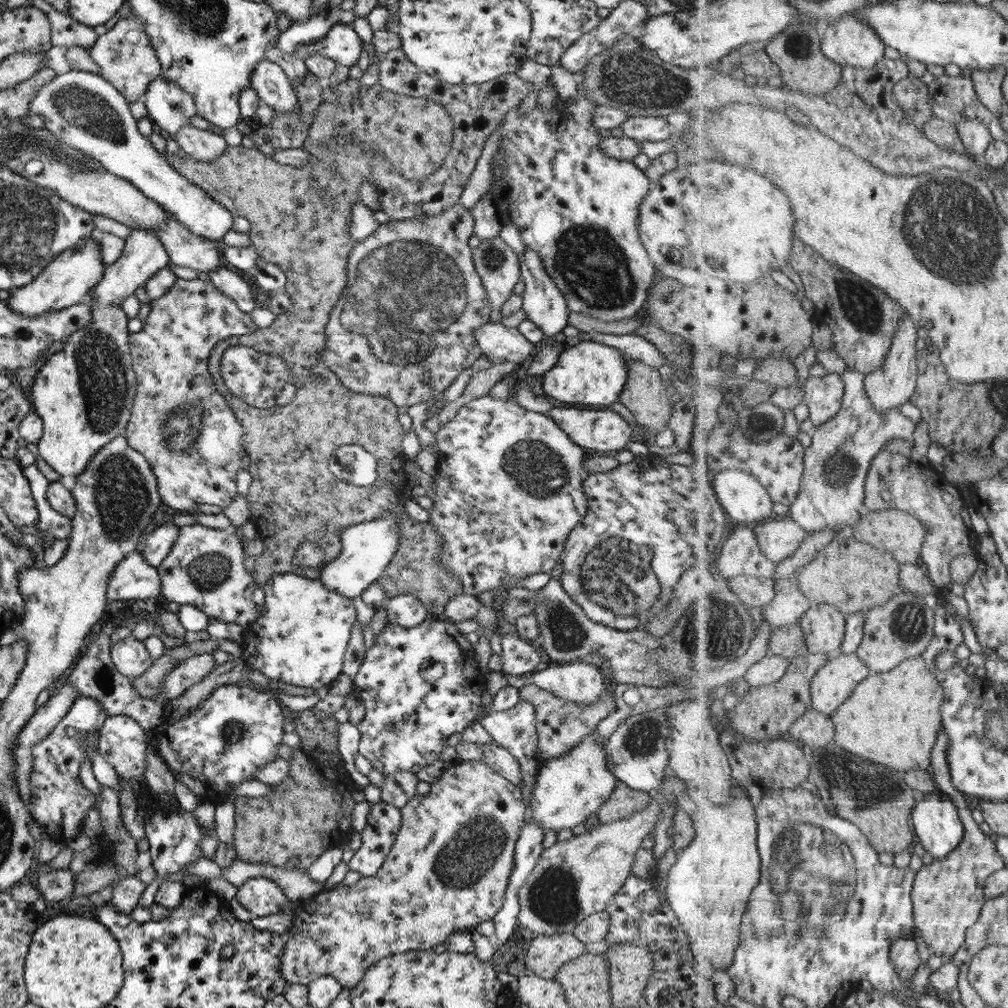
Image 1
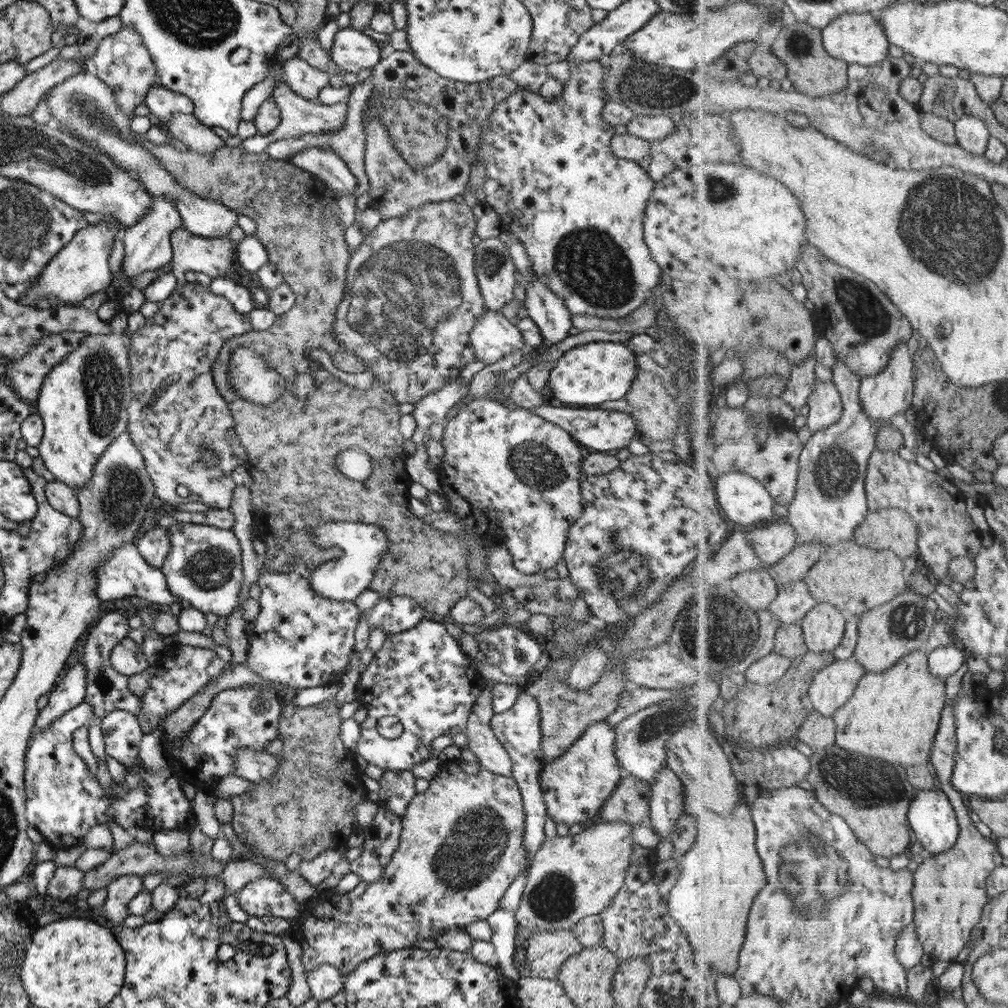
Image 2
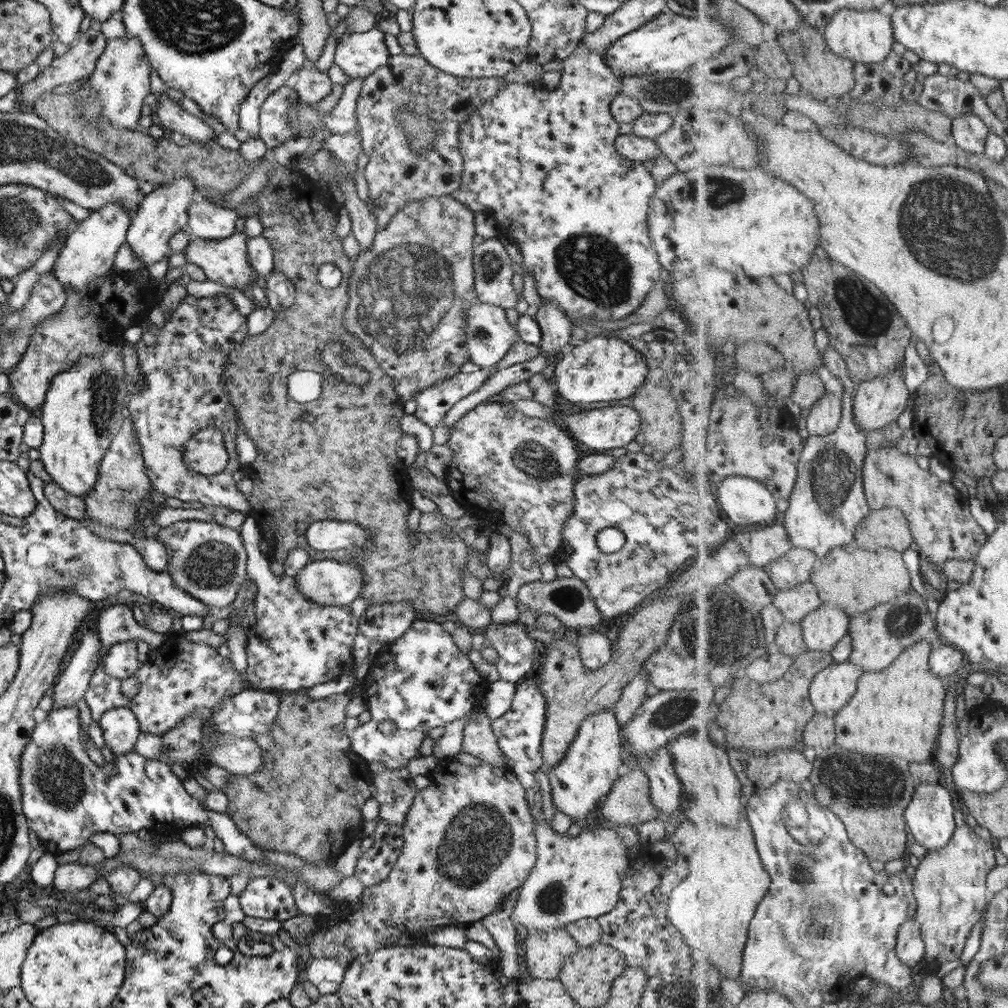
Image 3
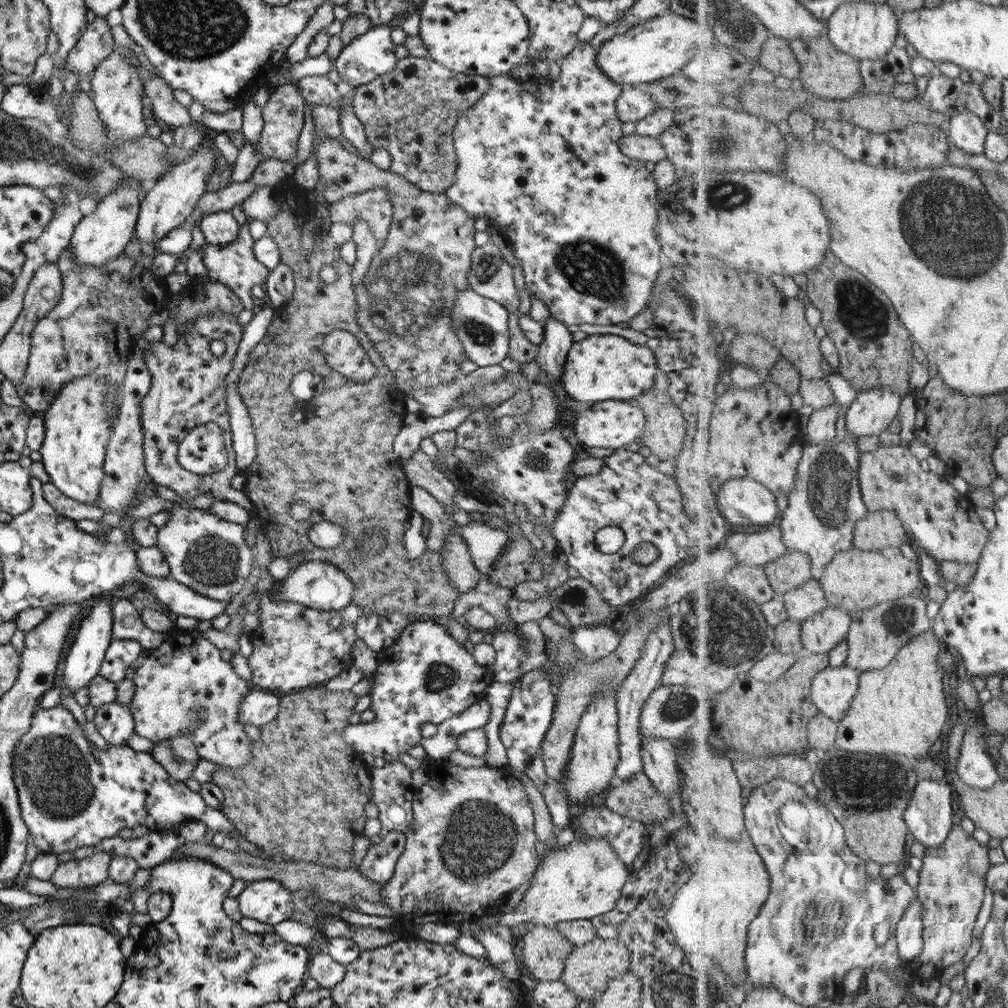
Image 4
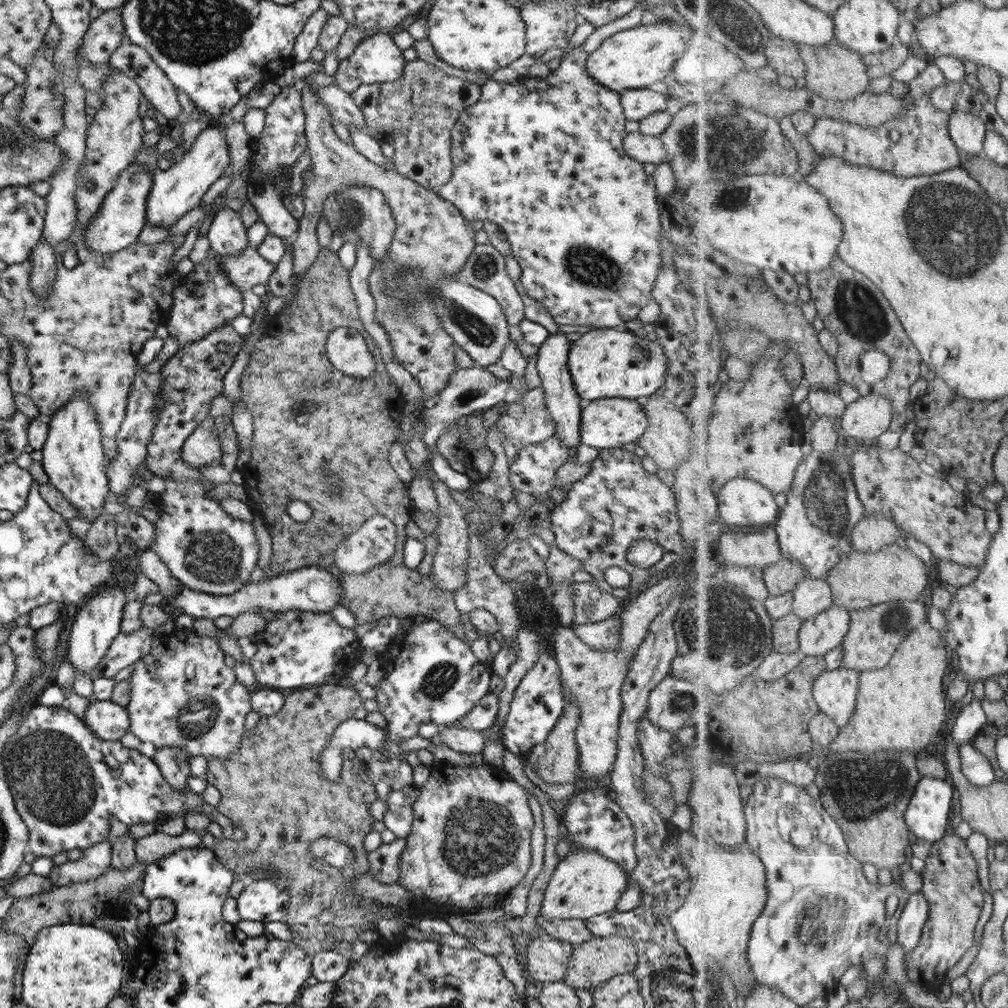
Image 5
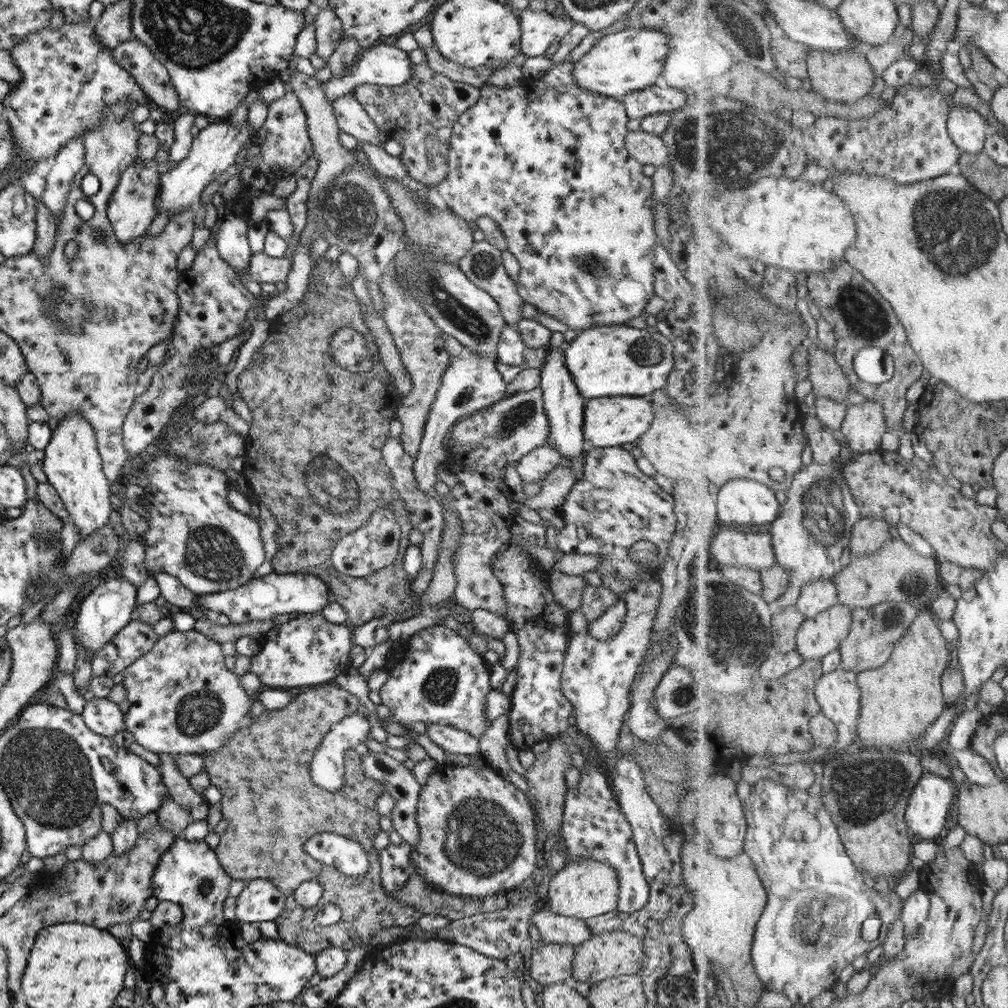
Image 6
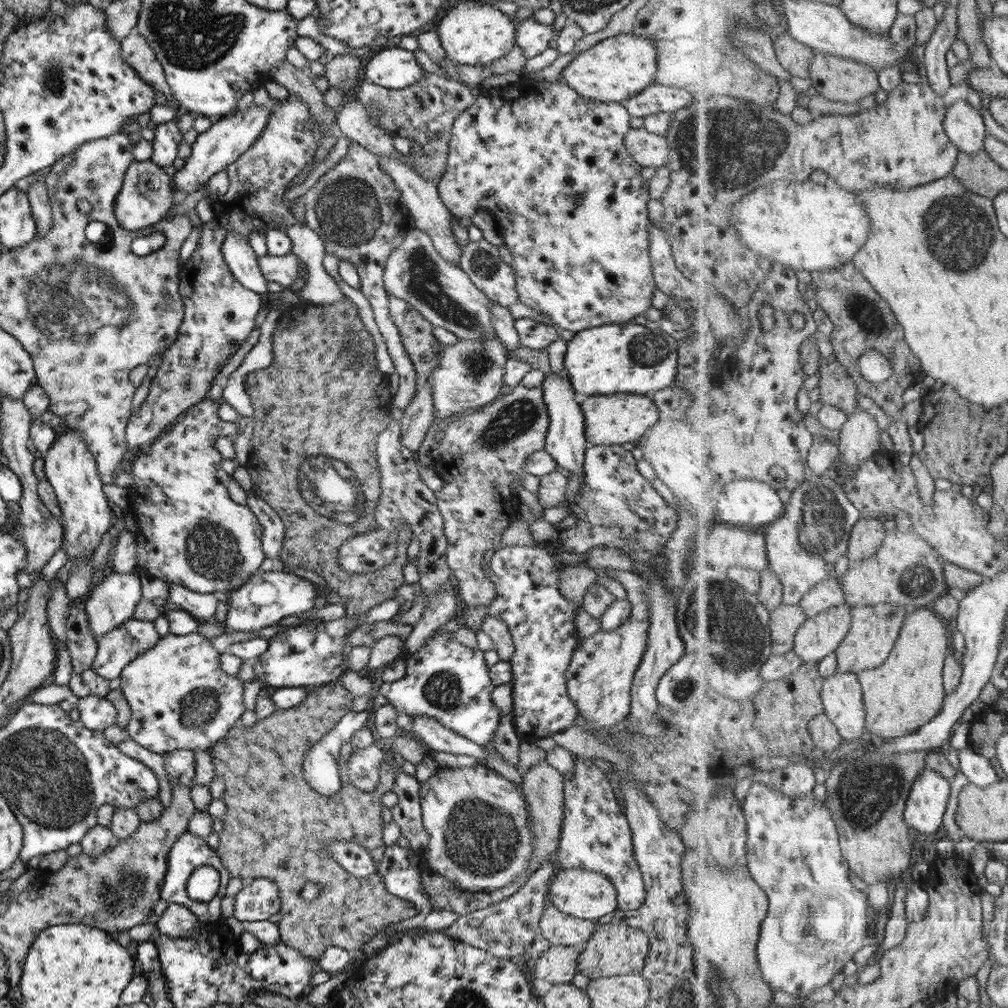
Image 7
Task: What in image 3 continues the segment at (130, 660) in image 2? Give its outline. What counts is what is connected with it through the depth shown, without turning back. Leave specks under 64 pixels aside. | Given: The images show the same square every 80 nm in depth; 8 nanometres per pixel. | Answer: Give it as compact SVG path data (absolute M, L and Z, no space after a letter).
M121 641L106 650L102 661L110 677L123 680L134 676L134 672L142 665L137 661L135 645L133 641Z

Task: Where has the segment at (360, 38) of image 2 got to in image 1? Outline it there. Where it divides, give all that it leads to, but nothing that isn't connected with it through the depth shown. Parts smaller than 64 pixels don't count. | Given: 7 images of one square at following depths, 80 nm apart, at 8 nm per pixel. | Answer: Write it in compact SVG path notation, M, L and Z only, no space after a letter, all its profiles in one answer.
M337 22L319 42L295 47L293 55L303 58L316 52L326 55L337 65L342 64L349 68L357 62L362 46L362 42L351 28Z

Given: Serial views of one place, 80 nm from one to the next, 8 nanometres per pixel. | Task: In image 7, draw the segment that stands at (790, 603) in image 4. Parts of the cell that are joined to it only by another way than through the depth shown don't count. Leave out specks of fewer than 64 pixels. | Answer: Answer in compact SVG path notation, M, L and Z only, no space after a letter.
M829 579L819 583L800 602L808 617L817 616L823 611L846 604L845 591L840 580Z

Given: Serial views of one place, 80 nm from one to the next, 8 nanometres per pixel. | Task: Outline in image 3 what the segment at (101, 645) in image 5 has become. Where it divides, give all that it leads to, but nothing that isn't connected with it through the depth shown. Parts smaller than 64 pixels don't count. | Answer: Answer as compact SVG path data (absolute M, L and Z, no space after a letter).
M96 619L94 625L87 628L71 654L67 666L63 668L49 694L53 699L53 709L75 706L87 690L89 679L98 661L100 642L96 635Z

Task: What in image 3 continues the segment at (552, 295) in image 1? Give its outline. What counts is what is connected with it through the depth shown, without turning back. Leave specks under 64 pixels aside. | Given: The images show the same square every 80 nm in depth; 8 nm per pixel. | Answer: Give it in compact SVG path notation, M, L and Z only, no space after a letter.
M547 299L540 300L533 319L541 331L541 340L537 348L545 354L555 354L558 351L559 360L563 351L571 345L569 331L573 324L554 302Z

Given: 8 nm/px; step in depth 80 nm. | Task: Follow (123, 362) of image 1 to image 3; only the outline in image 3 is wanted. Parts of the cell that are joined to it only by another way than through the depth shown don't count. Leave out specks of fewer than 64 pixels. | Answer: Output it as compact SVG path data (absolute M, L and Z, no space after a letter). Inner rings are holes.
M178 176L165 184L154 186L153 190L146 194L134 211L132 220L126 230L125 242L129 249L143 264L144 268L149 264L155 264L162 258L168 260L172 254L169 251L169 237L180 229L186 227L187 205L197 199L194 182L188 176ZM113 343L102 350L100 357L88 357L81 355L68 371L56 374L45 392L43 404L40 406L42 422L42 442L39 445L39 461L51 482L57 484L61 490L65 490L71 496L82 498L93 488L97 482L99 462L103 458L113 437L124 420L129 416L124 411L126 397L128 396L128 384L126 374L123 371L123 357L121 356L122 343Z

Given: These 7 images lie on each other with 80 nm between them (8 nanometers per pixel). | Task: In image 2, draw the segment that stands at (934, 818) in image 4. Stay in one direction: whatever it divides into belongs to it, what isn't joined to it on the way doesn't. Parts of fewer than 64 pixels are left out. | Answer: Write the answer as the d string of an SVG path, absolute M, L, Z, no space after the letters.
M921 790L912 799L908 821L917 840L932 854L947 852L960 838L956 809L943 790Z

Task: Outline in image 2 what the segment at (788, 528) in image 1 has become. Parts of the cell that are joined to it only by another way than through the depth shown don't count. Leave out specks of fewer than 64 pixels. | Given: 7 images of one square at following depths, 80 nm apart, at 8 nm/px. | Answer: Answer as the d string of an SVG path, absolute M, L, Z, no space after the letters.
M788 522L749 529L748 539L766 565L784 559L799 544L798 532Z

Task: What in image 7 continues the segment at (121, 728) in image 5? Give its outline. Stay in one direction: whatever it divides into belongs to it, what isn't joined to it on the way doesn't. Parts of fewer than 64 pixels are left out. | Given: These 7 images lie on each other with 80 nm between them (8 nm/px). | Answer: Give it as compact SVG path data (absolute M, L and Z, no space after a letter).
M89 694L72 701L79 711L78 722L84 728L101 732L115 723L115 707L105 697Z

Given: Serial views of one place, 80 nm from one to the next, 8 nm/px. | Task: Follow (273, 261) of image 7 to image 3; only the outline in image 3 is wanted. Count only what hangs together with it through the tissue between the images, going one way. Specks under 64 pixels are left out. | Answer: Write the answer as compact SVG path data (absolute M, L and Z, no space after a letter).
M243 231L233 233L223 240L206 240L196 237L194 240L189 240L189 244L185 246L185 260L189 264L199 266L204 272L206 280L217 281L242 292L245 284L251 282L256 274L247 261L247 238Z

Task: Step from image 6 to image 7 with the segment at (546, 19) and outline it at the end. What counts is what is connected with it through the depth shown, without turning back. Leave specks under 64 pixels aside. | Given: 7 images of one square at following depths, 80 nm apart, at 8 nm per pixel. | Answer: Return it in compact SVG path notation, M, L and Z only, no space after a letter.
M532 16L519 23L514 42L526 58L531 59L548 48L554 32L552 25L545 26L535 21Z

